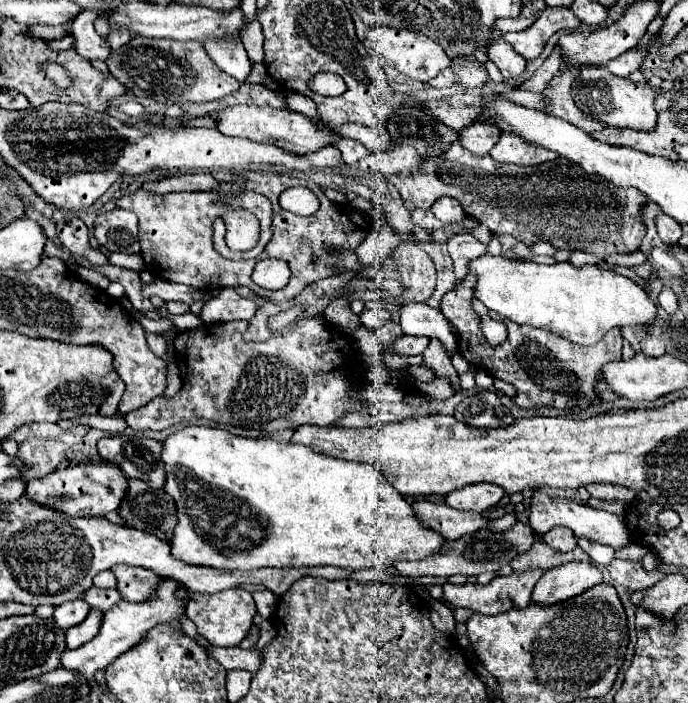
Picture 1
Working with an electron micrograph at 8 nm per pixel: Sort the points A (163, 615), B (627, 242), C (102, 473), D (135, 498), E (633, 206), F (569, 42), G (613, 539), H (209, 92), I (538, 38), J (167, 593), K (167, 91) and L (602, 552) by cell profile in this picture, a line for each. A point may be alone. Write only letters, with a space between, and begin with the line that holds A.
A J
B E
C
D
F
G
H K
I
L

